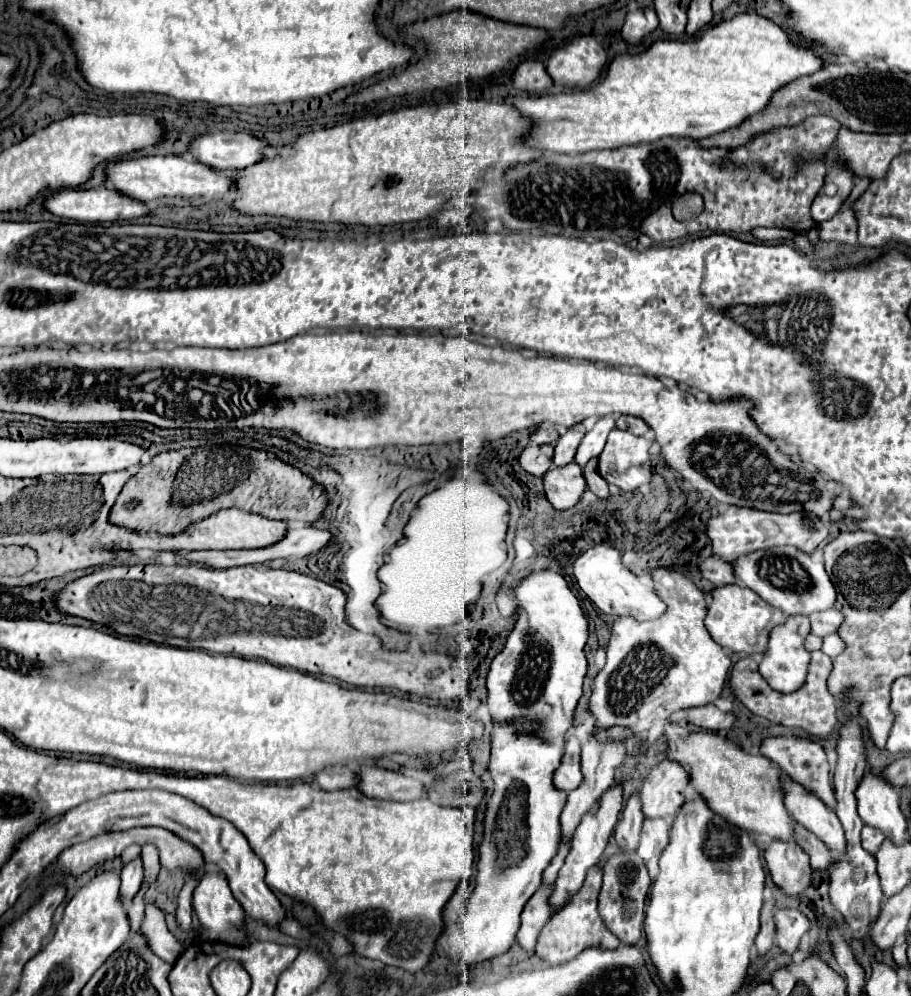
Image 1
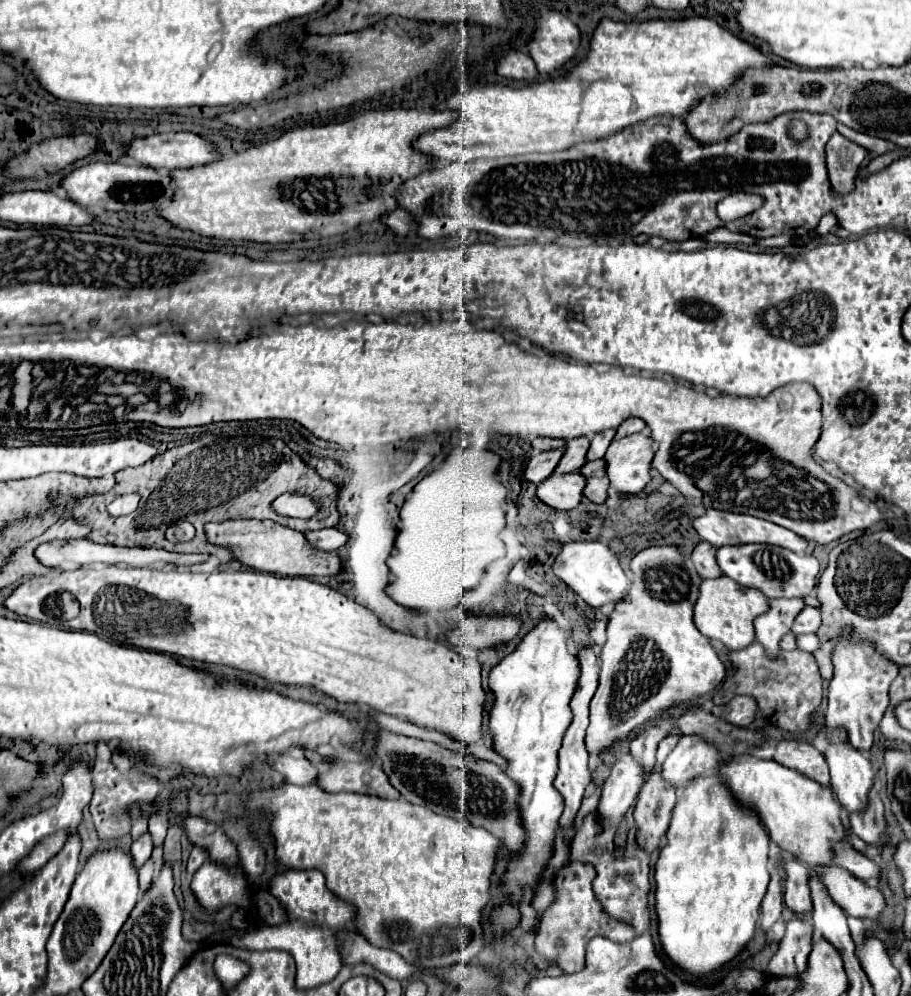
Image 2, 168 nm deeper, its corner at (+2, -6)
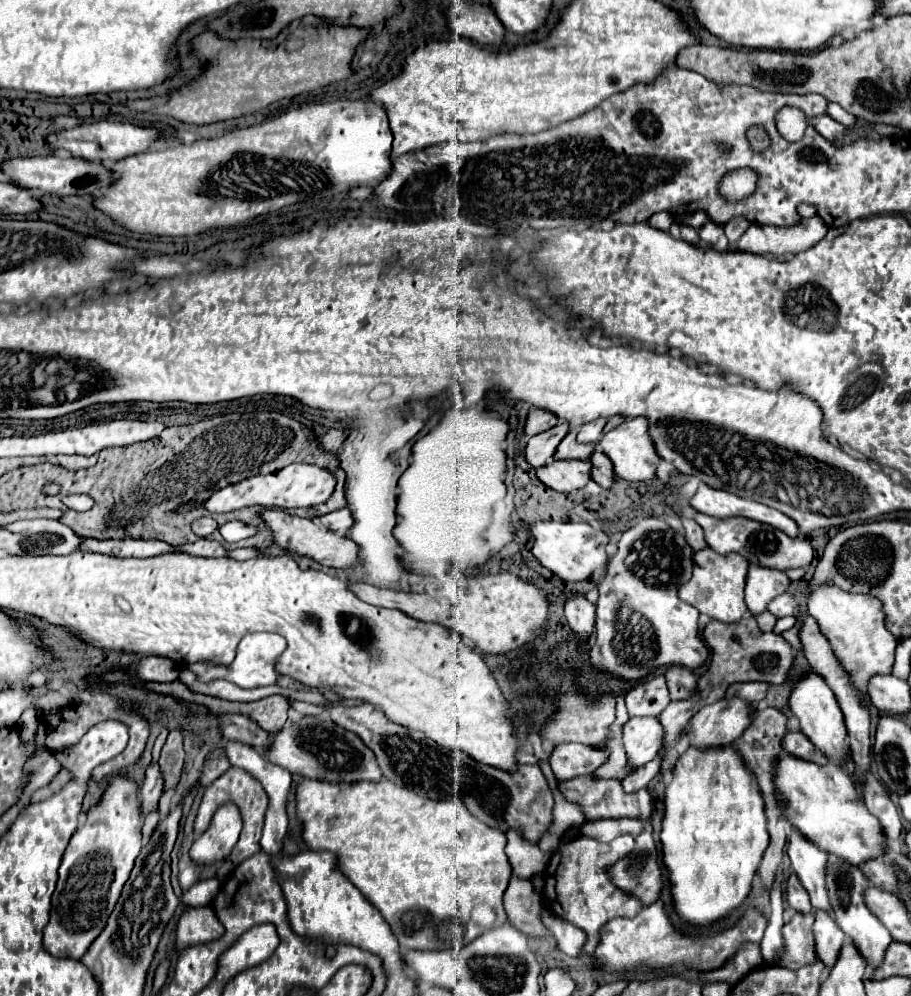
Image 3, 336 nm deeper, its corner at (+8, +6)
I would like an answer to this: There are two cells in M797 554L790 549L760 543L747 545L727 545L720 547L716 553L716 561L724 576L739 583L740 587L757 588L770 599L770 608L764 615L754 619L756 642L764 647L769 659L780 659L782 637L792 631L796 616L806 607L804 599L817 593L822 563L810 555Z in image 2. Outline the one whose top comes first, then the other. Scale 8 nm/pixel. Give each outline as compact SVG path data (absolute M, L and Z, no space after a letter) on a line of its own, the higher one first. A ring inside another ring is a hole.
M760 543L747 545L727 545L720 547L716 561L724 576L739 583L740 587L757 588L768 599L797 598L804 600L817 593L822 563L810 555L797 554L790 549Z
M770 599L770 608L754 619L756 642L764 647L769 659L780 659L782 637L792 631L796 616L806 607L802 599Z

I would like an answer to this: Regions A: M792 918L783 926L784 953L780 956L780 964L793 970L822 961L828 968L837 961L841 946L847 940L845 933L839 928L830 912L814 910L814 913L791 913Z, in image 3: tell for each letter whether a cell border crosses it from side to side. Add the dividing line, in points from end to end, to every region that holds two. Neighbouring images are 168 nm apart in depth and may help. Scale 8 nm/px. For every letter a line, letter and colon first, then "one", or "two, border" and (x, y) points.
A: two, border (814, 913), (812, 930), (818, 959)

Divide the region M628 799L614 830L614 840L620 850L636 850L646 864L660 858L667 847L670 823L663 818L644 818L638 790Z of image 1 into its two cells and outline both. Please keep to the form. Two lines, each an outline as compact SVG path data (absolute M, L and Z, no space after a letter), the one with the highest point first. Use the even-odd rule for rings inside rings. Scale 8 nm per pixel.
M638 790L633 791L631 797L622 808L618 825L614 830L615 842L620 850L636 850L640 841L640 824L643 824L643 811Z
M644 818L640 824L640 841L636 853L649 863L660 858L670 839L670 823L663 818Z

